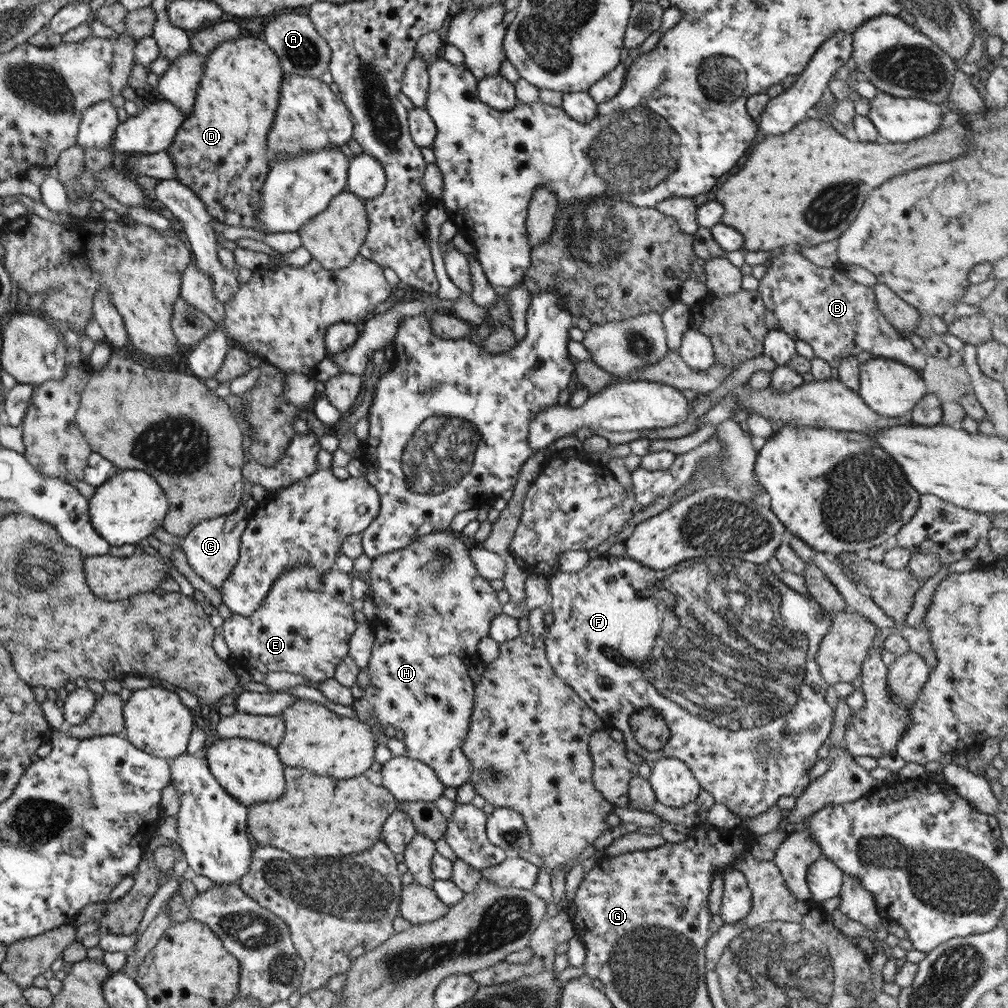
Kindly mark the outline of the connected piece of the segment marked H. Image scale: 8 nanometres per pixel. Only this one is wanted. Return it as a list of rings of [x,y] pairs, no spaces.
[[[448,529],[434,534],[425,534],[423,537],[411,541],[406,547],[371,559],[370,569],[365,576],[368,590],[370,591],[369,597],[373,600],[375,606],[375,619],[371,621],[374,634],[373,646],[371,647],[371,656],[367,664],[369,684],[362,691],[363,696],[357,698],[357,700],[354,699],[351,704],[357,719],[368,722],[368,724],[372,724],[374,728],[377,728],[377,730],[371,728],[373,734],[377,732],[385,734],[388,724],[394,730],[401,730],[404,736],[401,742],[405,745],[405,757],[424,762],[429,768],[433,769],[437,779],[446,787],[457,787],[468,782],[469,759],[465,757],[461,748],[467,734],[474,705],[474,685],[467,675],[467,668],[473,664],[481,663],[476,651],[477,643],[488,634],[489,622],[493,616],[501,613],[502,605],[497,601],[496,591],[489,585],[489,581],[479,576],[479,573],[475,570],[473,561],[469,557],[469,548],[473,547],[471,543],[471,540],[463,538]]]

